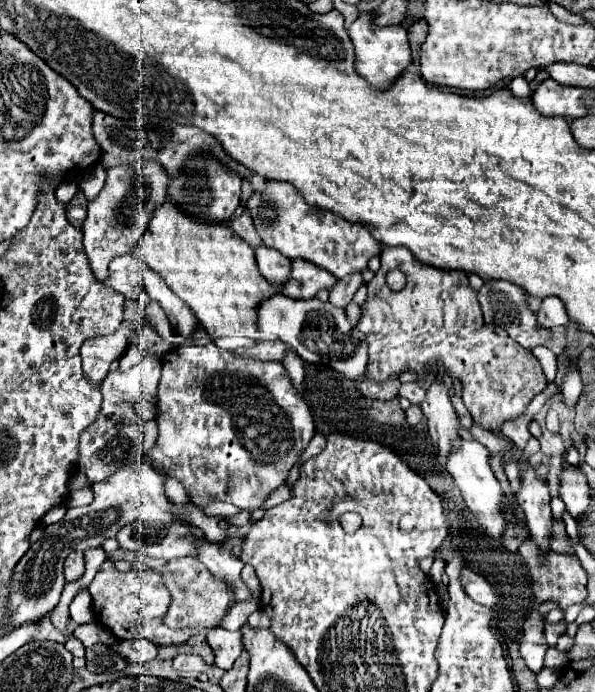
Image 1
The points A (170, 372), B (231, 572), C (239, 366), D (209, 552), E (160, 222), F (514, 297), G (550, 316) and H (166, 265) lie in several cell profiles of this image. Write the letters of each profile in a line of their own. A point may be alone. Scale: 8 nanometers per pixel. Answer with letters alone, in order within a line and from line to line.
A C
B D
E H
F
G

